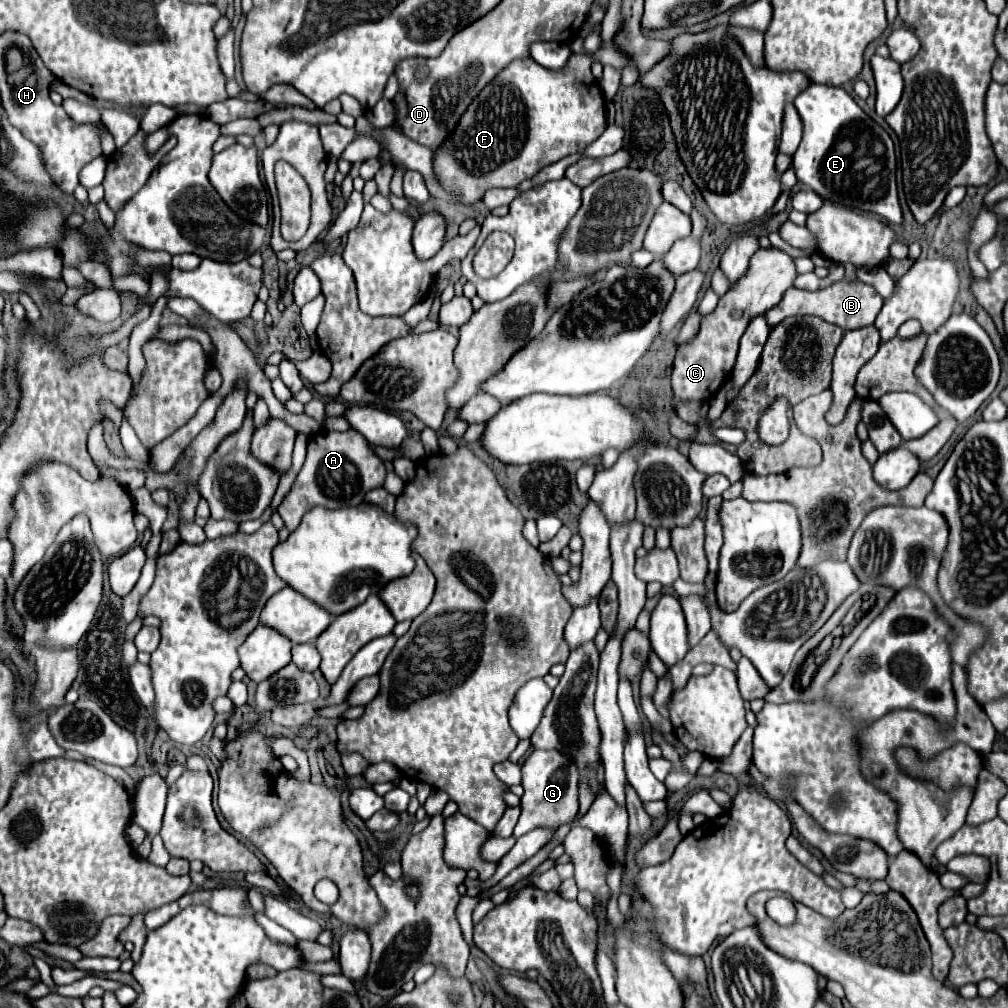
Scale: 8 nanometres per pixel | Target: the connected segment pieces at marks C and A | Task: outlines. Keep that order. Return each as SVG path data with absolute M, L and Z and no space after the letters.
M778 248L758 250L752 256L750 272L720 298L716 310L710 316L702 318L698 336L690 344L678 346L672 370L672 390L678 398L710 400L720 390L720 386L728 380L736 364L738 342L746 326L754 316L768 312L782 300L784 292L794 286L796 274L798 272L794 266L794 258L790 258L786 252Z
M356 430L314 434L308 440L308 454L304 466L296 476L296 482L292 484L290 492L284 496L278 514L282 516L286 528L294 532L302 516L314 506L324 506L334 510L334 508L362 504L366 492L382 486L384 476L386 476L386 468L382 460L370 450L368 442Z

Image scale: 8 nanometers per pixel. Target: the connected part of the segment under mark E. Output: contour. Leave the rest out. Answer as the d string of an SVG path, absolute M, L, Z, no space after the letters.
M810 84L806 92L798 94L794 106L804 124L802 144L792 158L798 182L812 188L826 202L876 214L888 224L900 224L902 210L894 180L896 156L888 132L844 88Z

